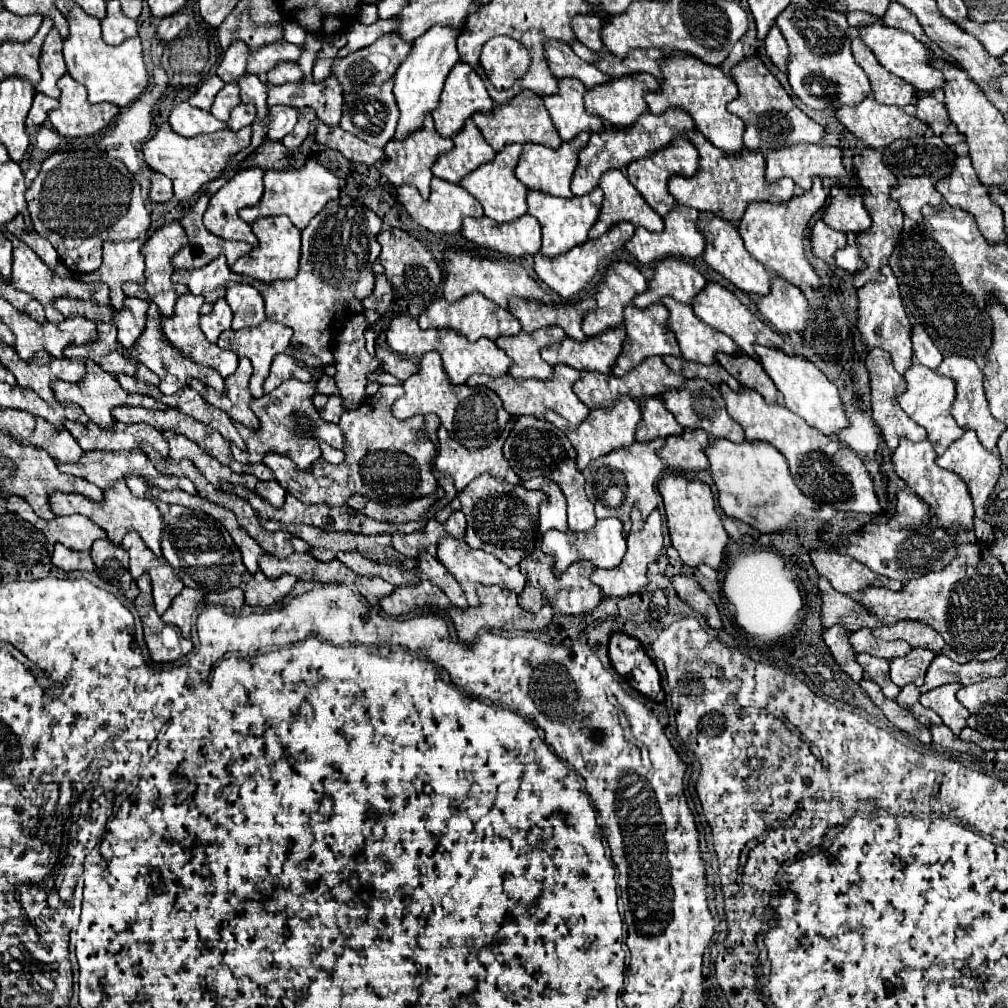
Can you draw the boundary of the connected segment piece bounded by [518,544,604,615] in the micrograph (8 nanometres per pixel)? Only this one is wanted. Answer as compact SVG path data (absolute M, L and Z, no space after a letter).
M540 545L534 548L534 553L526 559L522 559L520 563L522 573L526 577L526 589L522 591L522 595L518 595L518 603L522 609L536 613L536 601L538 595L544 595L544 601L552 605L552 609L560 611L562 615L582 615L592 611L600 601L602 601L602 589L598 589L598 585L594 585L590 581L590 565L586 563L574 563L570 565L558 579L552 575L550 571L550 557L546 557L540 548Z

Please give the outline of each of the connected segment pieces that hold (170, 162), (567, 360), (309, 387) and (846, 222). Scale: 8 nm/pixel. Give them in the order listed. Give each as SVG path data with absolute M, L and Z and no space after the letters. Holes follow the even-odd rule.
M164 123L156 131L156 135L142 145L142 153L144 153L144 161L150 165L150 169L154 169L174 181L174 197L178 201L186 203L202 189L202 185L220 177L220 173L228 167L230 159L250 145L250 135L252 135L252 129L246 127L246 129L240 129L238 133L224 129L220 133L198 135L194 139L186 139L186 137L174 133L168 123Z
M610 329L606 337L590 337L584 343L578 343L566 337L560 345L542 349L542 359L548 365L570 365L578 371L598 371L612 375L616 359L622 355L626 339L626 329Z
M296 361L296 363L298 363L298 367L308 369L312 379L310 381L288 379L280 387L276 387L272 393L252 401L250 407L256 413L256 417L260 419L260 429L252 431L252 429L244 429L242 425L236 423L242 439L248 445L248 451L238 451L236 447L232 447L232 453L234 453L234 457L238 461L242 461L242 463L262 463L268 453L278 453L278 455L290 457L298 465L298 469L308 471L308 469L312 469L312 463L322 457L320 443L328 443L334 449L344 447L342 429L338 425L334 425L334 423L324 421L320 417L320 413L316 411L314 403L312 403L312 397L316 395L316 383L324 375L324 371L318 369L318 367L310 367L310 365L302 363L302 361Z
M834 185L832 193L830 193L830 205L824 213L824 221L842 233L860 233L870 229L872 219L870 213L866 211L864 203L862 203L862 193L860 189L842 189L838 185ZM836 189L836 195L834 195Z

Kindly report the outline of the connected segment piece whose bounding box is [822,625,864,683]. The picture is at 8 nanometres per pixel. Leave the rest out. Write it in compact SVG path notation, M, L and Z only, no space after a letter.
M834 625L830 629L824 629L822 633L826 645L830 647L836 663L840 665L842 671L846 671L856 683L864 679L862 667L856 663L856 653L850 645L850 631L846 631L842 625Z

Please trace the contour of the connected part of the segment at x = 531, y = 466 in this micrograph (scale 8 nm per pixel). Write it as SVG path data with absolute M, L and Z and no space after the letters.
M518 417L514 423L506 443L504 443L504 457L514 469L520 479L532 479L538 475L548 477L550 481L558 483L566 501L568 501L568 529L570 531L590 531L596 525L594 505L588 501L584 493L584 477L576 467L576 449L568 441L568 437L544 419L534 417Z

